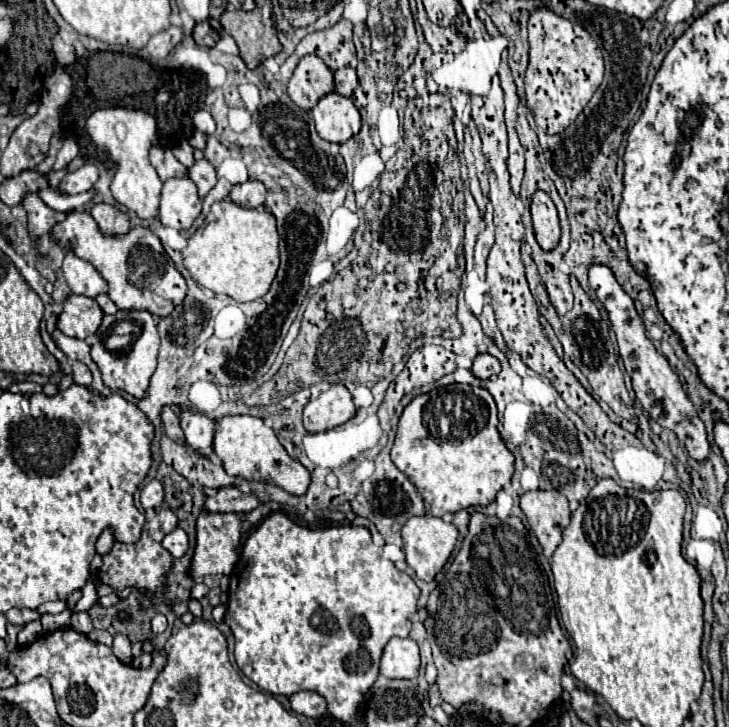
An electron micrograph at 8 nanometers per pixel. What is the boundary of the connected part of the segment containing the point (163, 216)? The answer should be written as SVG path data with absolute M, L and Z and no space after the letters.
M171 178L163 184L159 222L179 232L189 230L201 214L201 198L189 178Z

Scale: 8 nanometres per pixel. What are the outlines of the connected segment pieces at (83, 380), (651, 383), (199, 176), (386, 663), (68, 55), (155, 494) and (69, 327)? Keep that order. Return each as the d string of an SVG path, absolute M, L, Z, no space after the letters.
M73 362L73 382L79 386L91 386L91 372L83 362Z
M591 266L589 268L589 286L597 292L599 300L609 312L611 326L617 334L617 344L619 344L619 354L623 358L625 370L631 372L633 380L633 390L641 406L653 416L653 420L677 434L679 440L683 440L689 456L697 462L703 462L711 456L711 444L707 442L707 432L705 424L701 422L699 414L695 412L691 400L687 398L677 374L669 368L669 362L665 356L661 356L651 340L645 336L645 326L633 306L633 300L623 292L623 288L617 284L613 272L607 266Z
M205 158L199 160L199 162L195 162L195 164L189 168L187 176L189 176L189 178L195 182L195 186L199 188L199 196L201 196L201 198L205 198L207 192L217 184L215 168L213 168Z
M391 638L381 656L381 674L385 678L415 680L419 672L419 648L411 638Z
M59 33L55 35L52 44L52 52L56 61L62 66L71 65L77 59L73 47L70 46L70 44L67 44L62 40Z
M151 480L141 490L141 504L143 508L157 508L163 502L163 486L159 480Z
M71 294L63 302L63 310L57 316L57 328L73 338L85 340L93 336L103 320L103 312L93 298Z

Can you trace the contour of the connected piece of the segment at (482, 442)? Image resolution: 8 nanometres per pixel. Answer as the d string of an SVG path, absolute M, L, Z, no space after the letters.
M471 384L441 386L413 398L405 406L397 424L391 460L417 486L433 516L443 516L447 512L455 514L469 506L489 506L495 500L497 492L513 476L513 454L501 442L497 426L497 406L485 388Z

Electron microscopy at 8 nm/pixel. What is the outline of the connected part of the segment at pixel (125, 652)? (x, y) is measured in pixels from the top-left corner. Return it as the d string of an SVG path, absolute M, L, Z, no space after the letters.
M115 634L113 636L113 654L123 664L131 664L131 660L133 660L133 656L131 656L131 640L125 634Z

